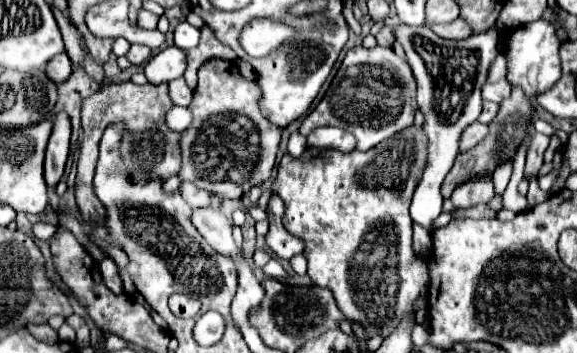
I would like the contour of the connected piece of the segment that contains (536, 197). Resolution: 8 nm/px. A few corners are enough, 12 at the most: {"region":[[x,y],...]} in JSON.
{"region":[[537,177],[528,180],[529,207],[547,200],[550,192],[540,190]]}

